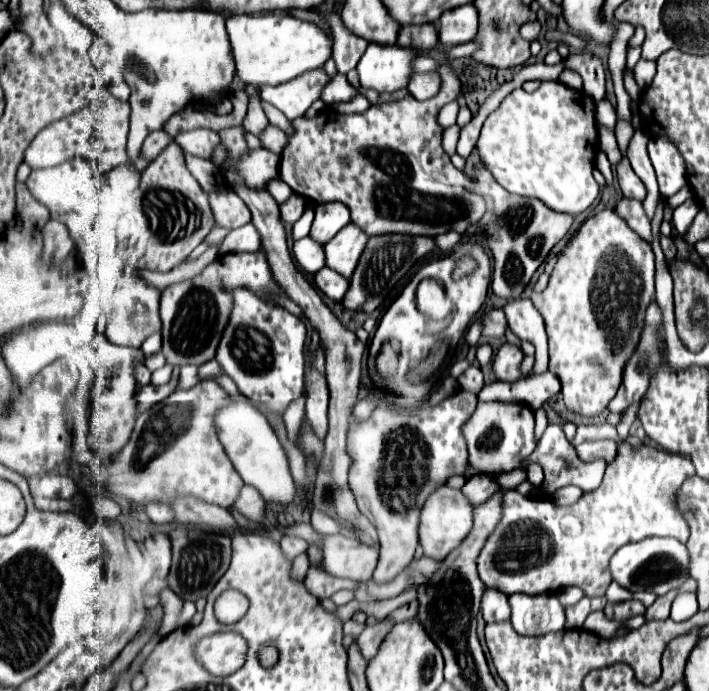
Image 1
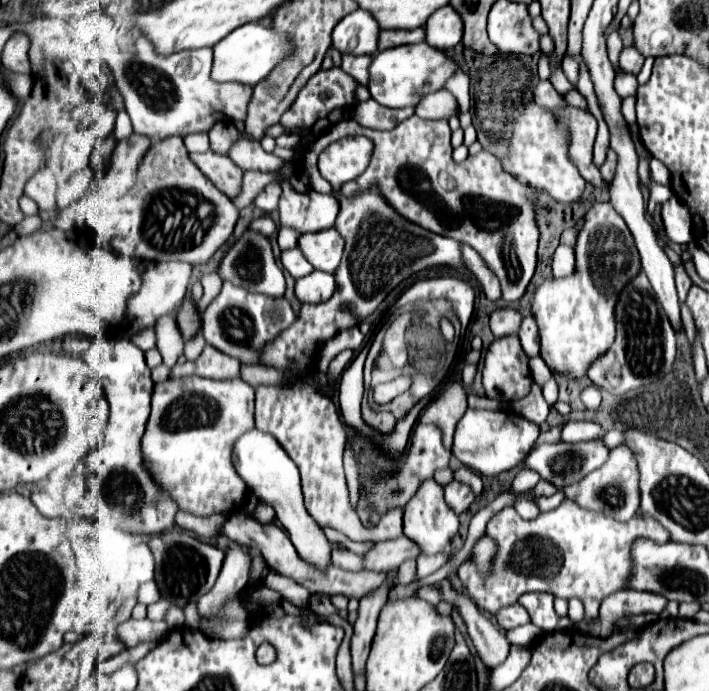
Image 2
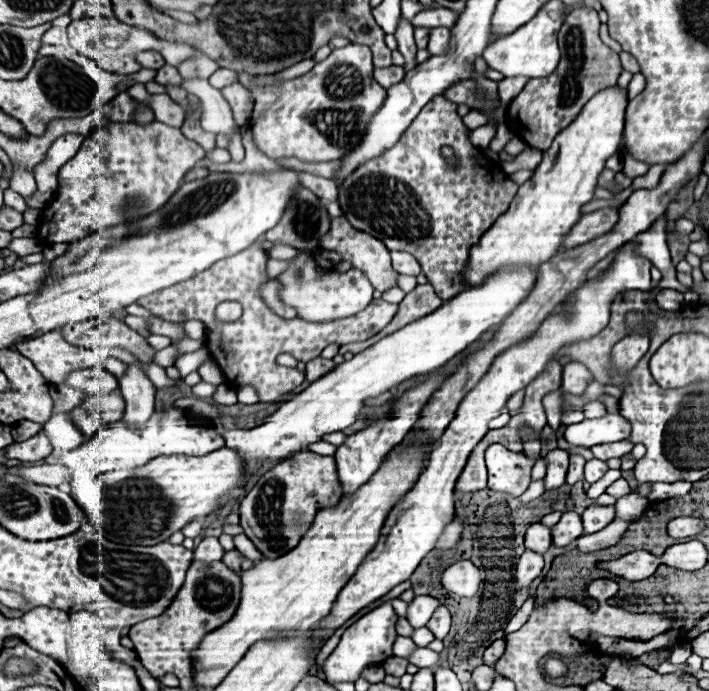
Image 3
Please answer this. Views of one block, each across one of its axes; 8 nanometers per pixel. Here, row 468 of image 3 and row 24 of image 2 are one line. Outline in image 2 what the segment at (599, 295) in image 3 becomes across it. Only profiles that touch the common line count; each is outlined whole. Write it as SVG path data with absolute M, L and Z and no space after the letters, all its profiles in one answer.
M442 6L426 20L426 44L438 50L454 48L462 40L462 28L464 24L460 16L456 16L454 8Z

